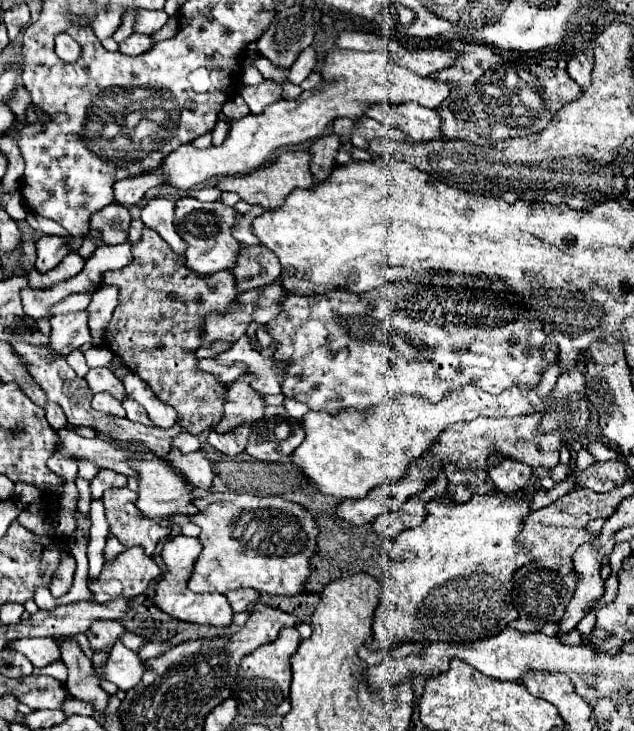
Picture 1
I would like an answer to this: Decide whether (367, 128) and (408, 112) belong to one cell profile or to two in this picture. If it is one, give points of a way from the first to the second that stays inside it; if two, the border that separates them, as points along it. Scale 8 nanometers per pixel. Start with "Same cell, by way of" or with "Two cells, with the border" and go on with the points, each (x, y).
Two cells, with the border (365, 115), (376, 119), (390, 128), (396, 127), (405, 134), (407, 139)

